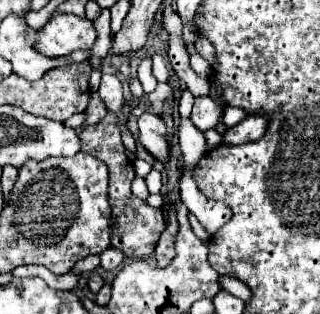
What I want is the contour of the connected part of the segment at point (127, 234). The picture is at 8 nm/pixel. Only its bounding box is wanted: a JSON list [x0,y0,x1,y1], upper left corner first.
[81,111,165,257]

